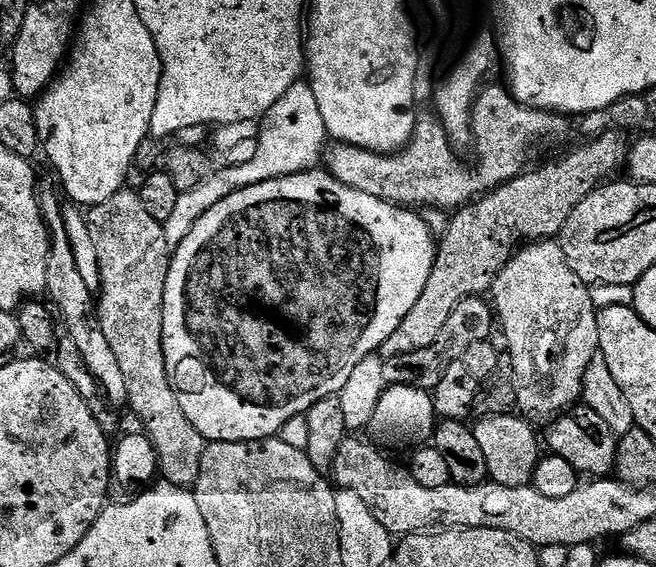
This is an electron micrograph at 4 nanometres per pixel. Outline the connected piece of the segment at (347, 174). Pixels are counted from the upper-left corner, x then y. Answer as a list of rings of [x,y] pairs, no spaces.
[[[491,84],[480,89],[480,94],[476,97],[476,104],[472,107],[472,138],[474,149],[476,148],[476,168],[464,168],[463,162],[456,157],[459,156],[457,149],[453,148],[452,143],[448,141],[448,135],[445,134],[439,120],[420,118],[416,121],[416,129],[411,142],[398,152],[385,154],[362,150],[349,144],[333,143],[326,156],[327,171],[331,172],[332,177],[338,182],[342,182],[362,194],[370,194],[374,198],[397,206],[425,204],[424,208],[428,210],[459,210],[465,204],[473,203],[477,198],[510,182],[525,171],[529,167],[528,155],[535,148],[540,148],[543,144],[556,144],[559,140],[566,139],[568,124],[570,124],[569,117],[561,116],[559,112],[543,112],[537,108],[527,108],[526,105],[519,104],[513,98],[507,87],[499,88],[498,85]]]

